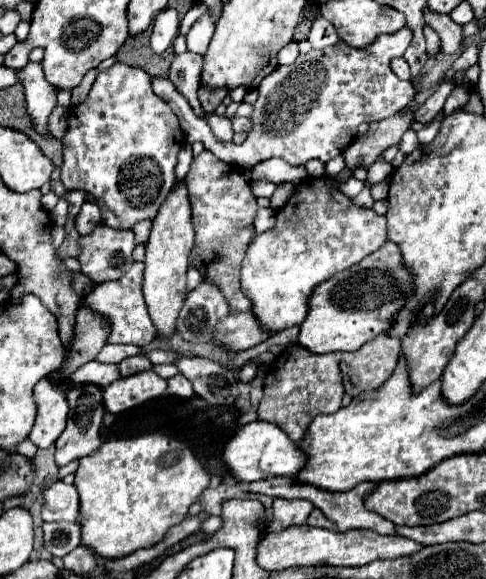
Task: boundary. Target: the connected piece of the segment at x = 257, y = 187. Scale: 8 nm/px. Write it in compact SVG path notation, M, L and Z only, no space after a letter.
M254 180L252 182L252 194L256 196L256 198L260 198L260 196L266 196L266 198L270 198L272 196L272 192L274 192L274 184L272 182L266 182L266 180Z

